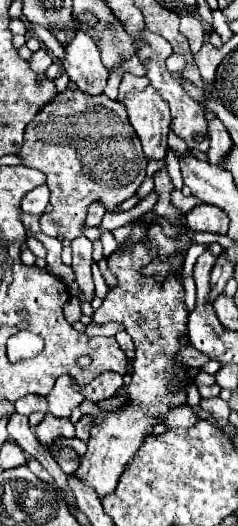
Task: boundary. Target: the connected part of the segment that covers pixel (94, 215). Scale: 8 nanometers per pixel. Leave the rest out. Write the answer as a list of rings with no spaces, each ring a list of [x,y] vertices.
[[[92,203],[88,207],[88,215],[86,215],[86,225],[88,227],[98,227],[102,223],[102,217],[104,217],[104,207],[100,203]]]

